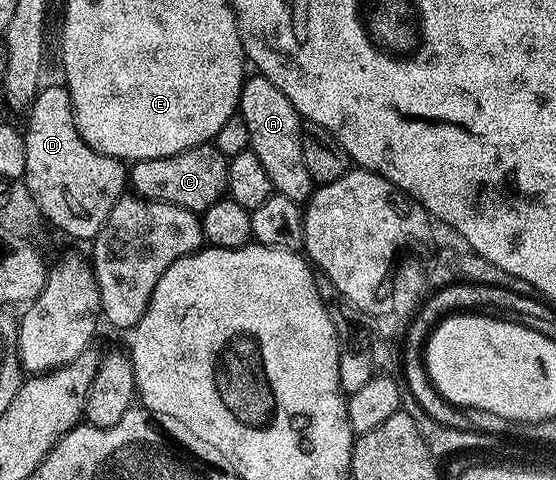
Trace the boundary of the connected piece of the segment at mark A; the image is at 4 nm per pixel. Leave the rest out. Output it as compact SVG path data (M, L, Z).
M256 73L243 82L237 114L242 116L244 125L248 125L250 150L254 151L256 158L264 164L264 170L268 172L268 181L272 181L275 192L297 204L309 199L316 184L308 173L308 168L304 166L304 123L292 101L288 101L288 97L284 97L284 93L281 93L276 85Z

